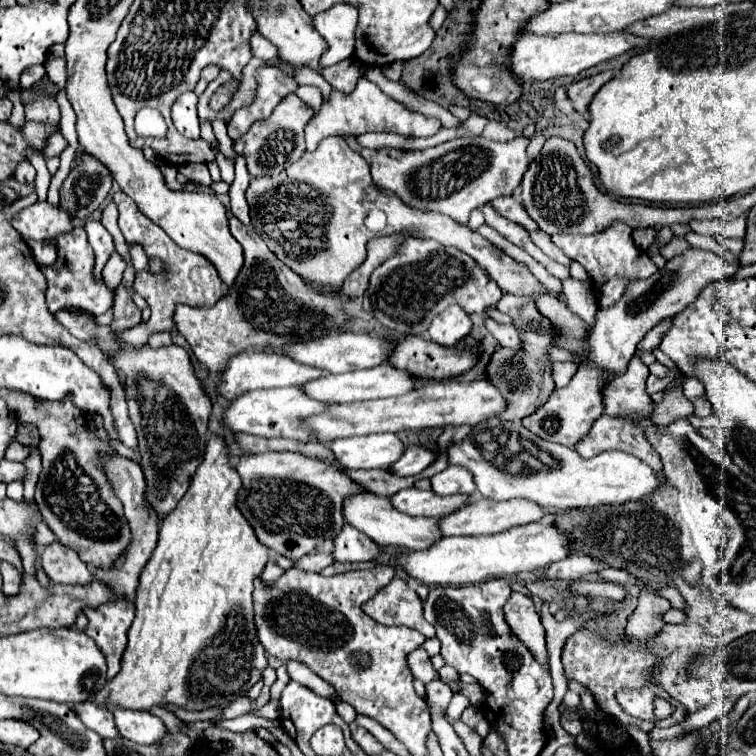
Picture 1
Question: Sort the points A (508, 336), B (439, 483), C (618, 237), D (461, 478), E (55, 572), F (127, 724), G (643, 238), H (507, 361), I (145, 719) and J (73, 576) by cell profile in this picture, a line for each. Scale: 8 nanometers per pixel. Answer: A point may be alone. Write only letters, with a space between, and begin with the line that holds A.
A
B D
C
E J
F I
G
H

